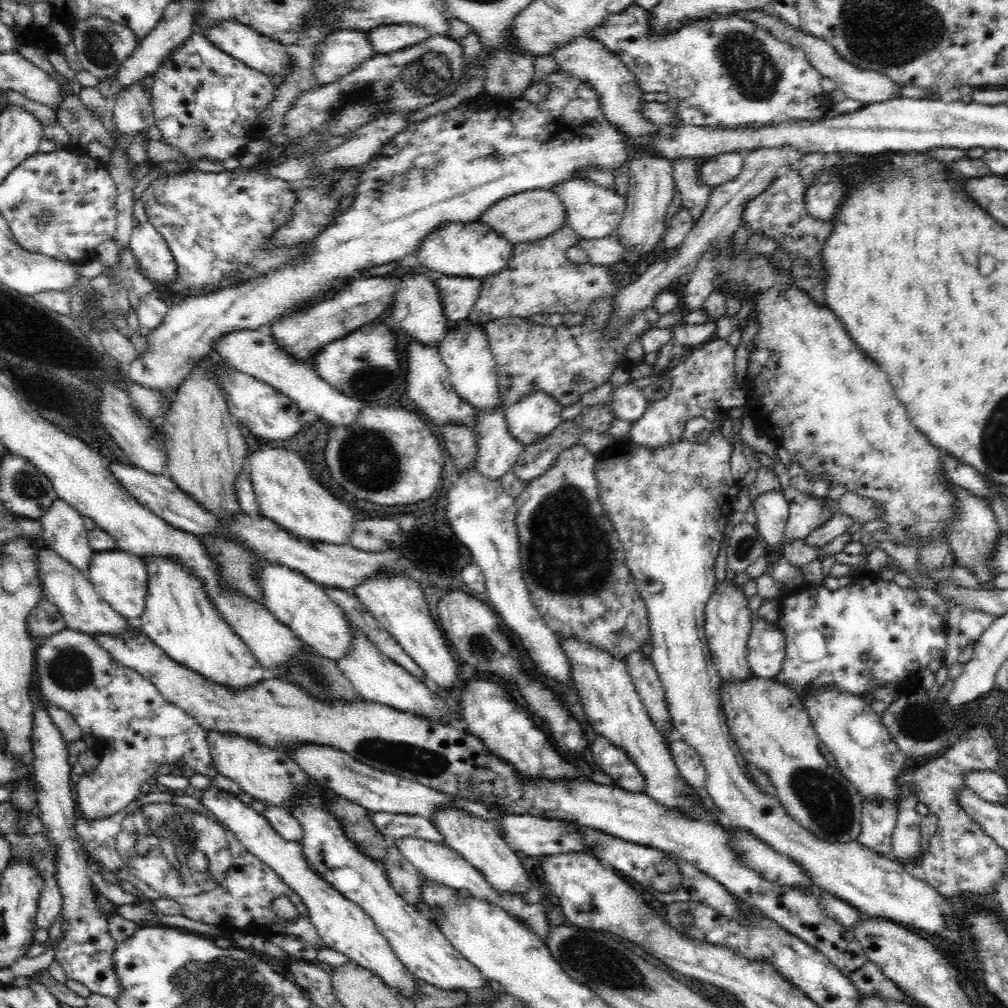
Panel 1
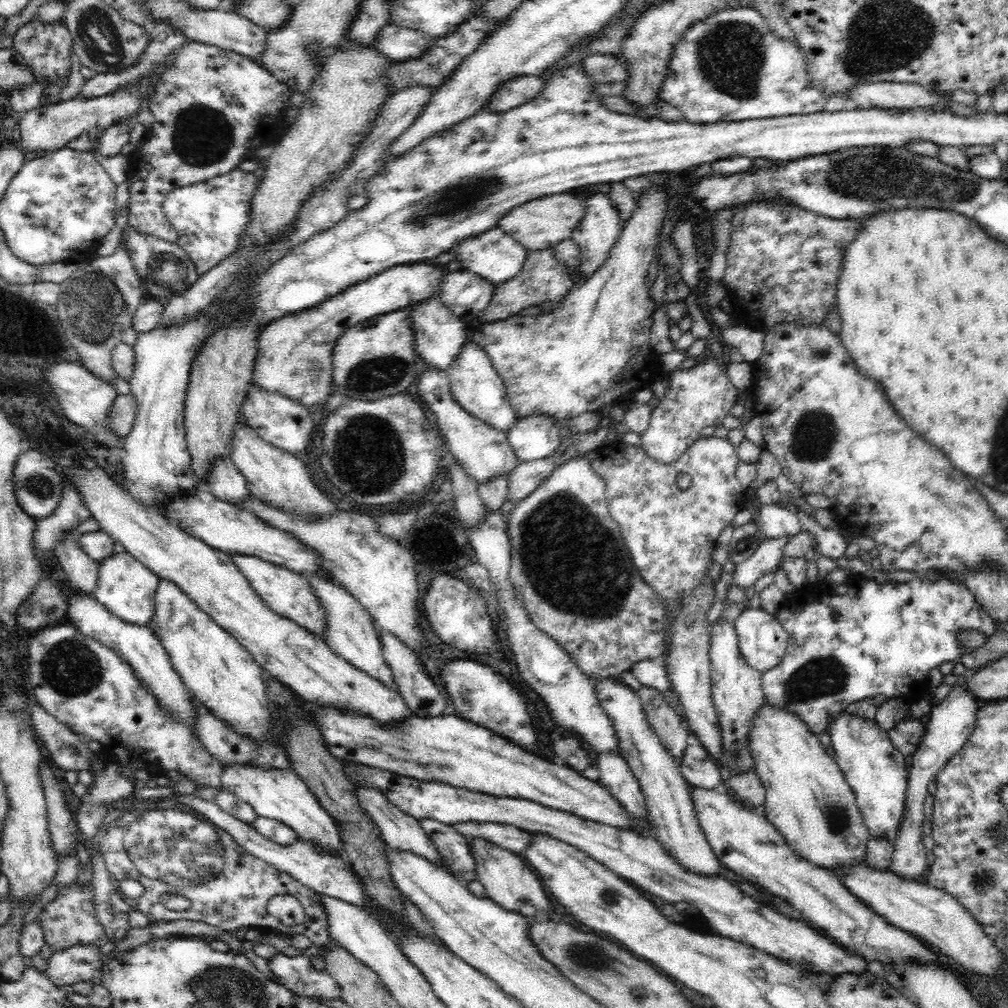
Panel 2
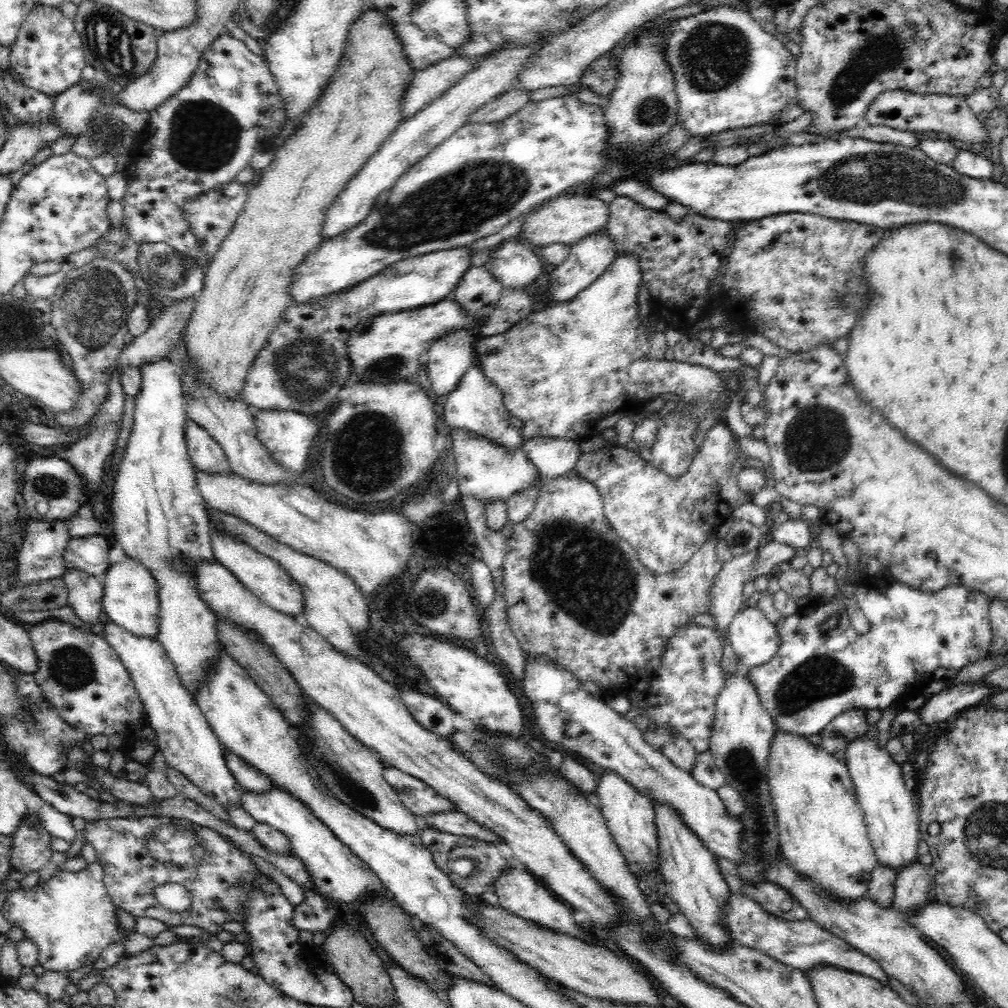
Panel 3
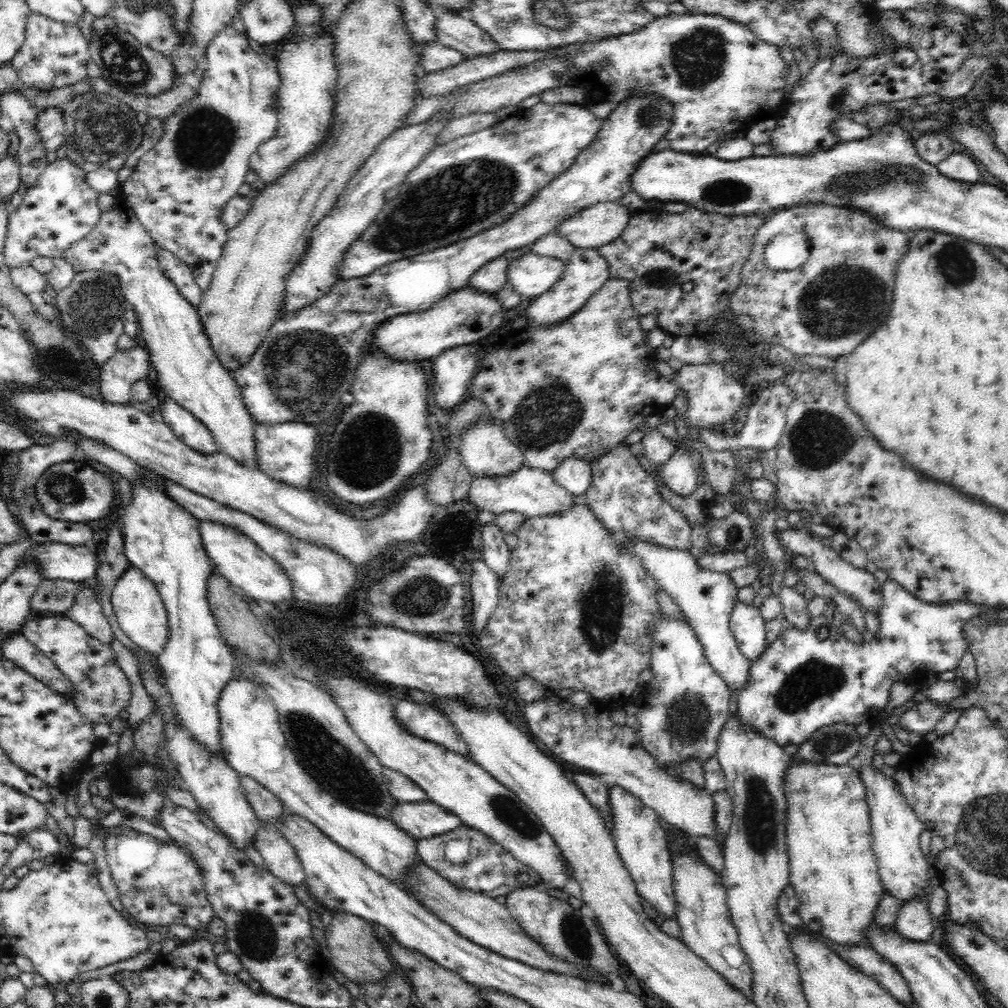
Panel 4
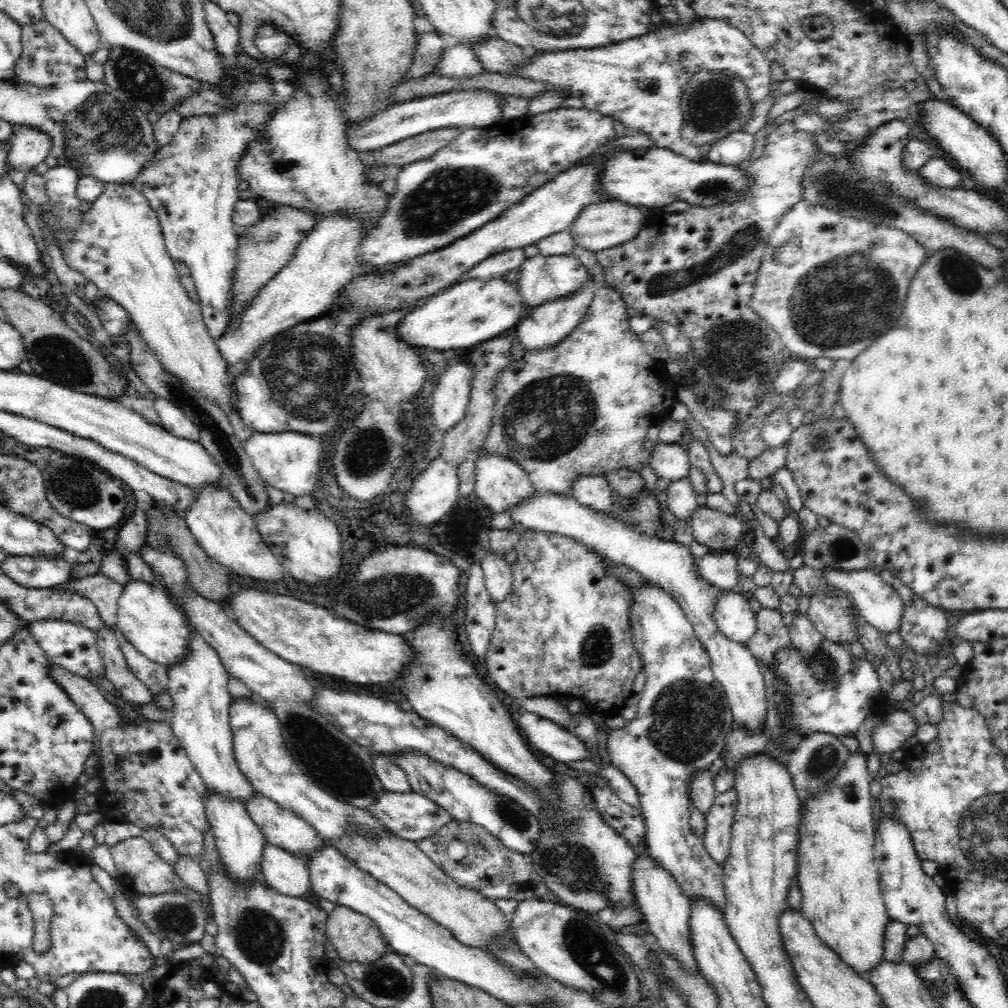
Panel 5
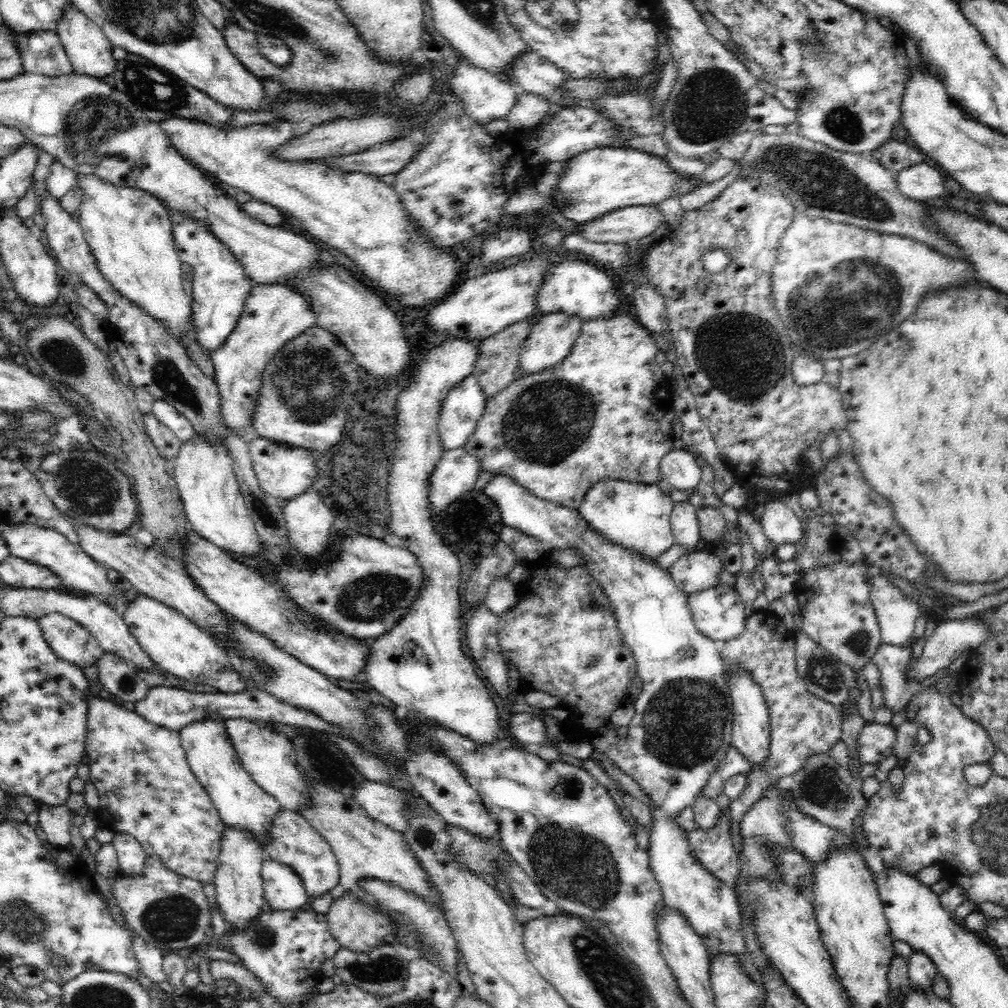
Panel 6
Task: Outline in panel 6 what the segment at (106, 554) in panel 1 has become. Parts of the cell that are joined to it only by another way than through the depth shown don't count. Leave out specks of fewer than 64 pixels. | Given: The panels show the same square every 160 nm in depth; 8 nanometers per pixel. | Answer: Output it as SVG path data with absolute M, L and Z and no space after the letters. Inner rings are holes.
M139 593L124 606L124 612L120 613L131 636L158 670L174 674L178 678L185 678L190 682L206 686L210 684L220 693L244 691L244 681L232 669L227 655L217 646L217 642L176 610Z

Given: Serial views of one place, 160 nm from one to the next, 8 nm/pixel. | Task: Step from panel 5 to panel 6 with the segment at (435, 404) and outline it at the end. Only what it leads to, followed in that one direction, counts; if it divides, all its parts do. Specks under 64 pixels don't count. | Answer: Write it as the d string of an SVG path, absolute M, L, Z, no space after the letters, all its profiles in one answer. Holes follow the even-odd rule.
M471 374L449 388L437 422L443 450L463 446L484 414L485 403L482 389Z

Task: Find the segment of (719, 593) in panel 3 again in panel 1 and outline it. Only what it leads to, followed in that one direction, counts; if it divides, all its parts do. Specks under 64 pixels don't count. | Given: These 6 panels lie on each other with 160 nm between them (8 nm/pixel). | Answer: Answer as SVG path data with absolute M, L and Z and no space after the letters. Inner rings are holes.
M791 486L784 488L781 492L789 506L789 519L781 544L805 539L835 514L840 513L839 498L836 500L827 497L814 498Z

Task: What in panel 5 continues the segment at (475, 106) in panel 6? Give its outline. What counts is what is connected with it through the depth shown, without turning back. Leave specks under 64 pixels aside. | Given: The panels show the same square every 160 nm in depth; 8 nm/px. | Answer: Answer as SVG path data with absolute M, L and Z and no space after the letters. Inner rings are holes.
M457 44L443 49L443 57L436 62L434 72L448 78L468 78L483 71L482 63L468 45Z

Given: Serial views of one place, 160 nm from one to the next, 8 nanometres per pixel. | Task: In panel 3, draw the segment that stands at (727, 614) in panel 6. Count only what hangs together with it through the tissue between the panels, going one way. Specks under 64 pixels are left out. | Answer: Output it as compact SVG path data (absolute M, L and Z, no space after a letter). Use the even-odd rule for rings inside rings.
M757 607L738 611L730 623L729 638L741 667L761 667L778 654L778 629Z

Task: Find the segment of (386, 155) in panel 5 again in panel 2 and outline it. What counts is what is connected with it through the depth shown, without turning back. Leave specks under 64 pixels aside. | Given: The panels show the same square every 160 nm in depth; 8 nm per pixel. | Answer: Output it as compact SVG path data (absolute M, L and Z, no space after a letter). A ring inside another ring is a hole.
M514 76L498 87L492 94L487 107L490 111L502 113L533 100L544 88L546 79L530 76Z

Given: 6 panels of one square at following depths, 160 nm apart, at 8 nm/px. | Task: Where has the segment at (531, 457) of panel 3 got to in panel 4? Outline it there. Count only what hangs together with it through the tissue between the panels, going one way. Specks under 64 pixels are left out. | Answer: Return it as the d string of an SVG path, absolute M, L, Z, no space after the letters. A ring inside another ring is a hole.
M566 456L554 470L552 478L563 489L577 497L582 497L592 478L590 463L580 456Z

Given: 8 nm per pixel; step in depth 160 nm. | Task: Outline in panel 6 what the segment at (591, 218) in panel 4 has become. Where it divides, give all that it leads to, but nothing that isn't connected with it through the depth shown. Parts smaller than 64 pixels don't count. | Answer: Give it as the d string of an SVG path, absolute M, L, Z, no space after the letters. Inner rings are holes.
M657 205L652 206L627 206L618 210L612 210L607 214L601 215L600 218L593 219L591 222L579 226L582 239L592 243L616 243L626 244L645 241L650 233L657 232L663 217L658 211Z

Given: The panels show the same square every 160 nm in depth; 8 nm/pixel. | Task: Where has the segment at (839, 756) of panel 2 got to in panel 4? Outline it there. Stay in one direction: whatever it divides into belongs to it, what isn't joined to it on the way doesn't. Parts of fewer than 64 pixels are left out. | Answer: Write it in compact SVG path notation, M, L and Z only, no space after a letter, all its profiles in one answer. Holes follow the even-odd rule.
M873 761L869 764L862 765L857 771L860 775L860 781L864 785L864 795L866 795L866 802L868 803L869 810L869 823L872 835L871 850L875 854L879 877L881 878L884 890L892 896L895 896L902 904L908 898L918 896L920 892L931 894L930 884L928 884L929 864L924 857L920 842L920 835L924 829L923 822L913 812L911 806L908 804L907 798L902 794L901 786L893 781L892 776L885 775L880 768L875 768L872 765Z

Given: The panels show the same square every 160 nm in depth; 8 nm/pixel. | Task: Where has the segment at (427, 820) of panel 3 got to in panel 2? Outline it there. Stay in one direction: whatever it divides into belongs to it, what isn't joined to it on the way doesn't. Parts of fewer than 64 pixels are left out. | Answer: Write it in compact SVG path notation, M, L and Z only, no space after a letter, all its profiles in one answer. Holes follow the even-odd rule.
M461 822L460 824L453 824L453 827L467 839L483 838L517 854L523 853L533 841L532 832L520 830L509 824Z

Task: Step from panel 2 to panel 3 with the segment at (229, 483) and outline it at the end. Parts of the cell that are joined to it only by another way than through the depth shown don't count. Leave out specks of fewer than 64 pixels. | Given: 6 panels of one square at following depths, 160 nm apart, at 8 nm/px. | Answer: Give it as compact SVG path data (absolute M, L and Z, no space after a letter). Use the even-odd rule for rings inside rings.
M192 419L187 420L186 442L191 461L208 475L233 475L226 453L210 434Z

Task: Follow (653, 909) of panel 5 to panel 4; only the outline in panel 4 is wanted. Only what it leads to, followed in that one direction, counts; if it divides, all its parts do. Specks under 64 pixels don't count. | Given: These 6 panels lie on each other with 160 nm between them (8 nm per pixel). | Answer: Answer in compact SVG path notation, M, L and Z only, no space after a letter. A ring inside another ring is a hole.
M618 784L608 788L608 807L612 813L611 834L616 850L634 879L640 898L648 900L658 910L660 919L674 919L676 899L672 890L672 866L661 818L655 809L646 806Z

